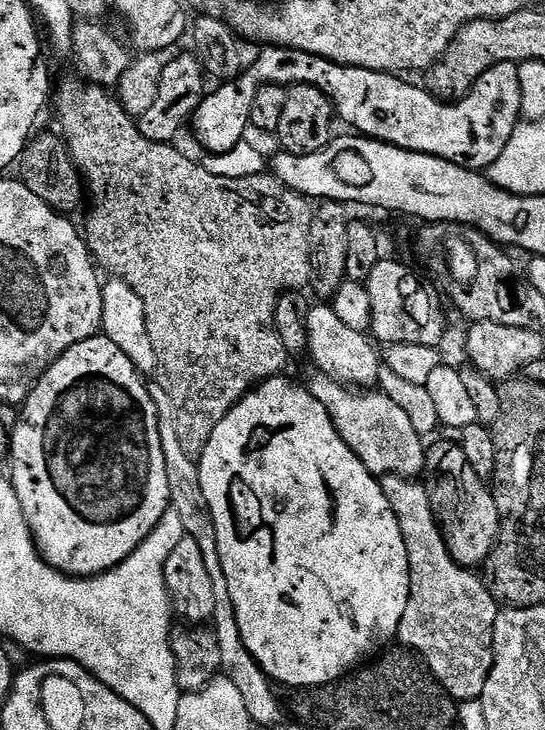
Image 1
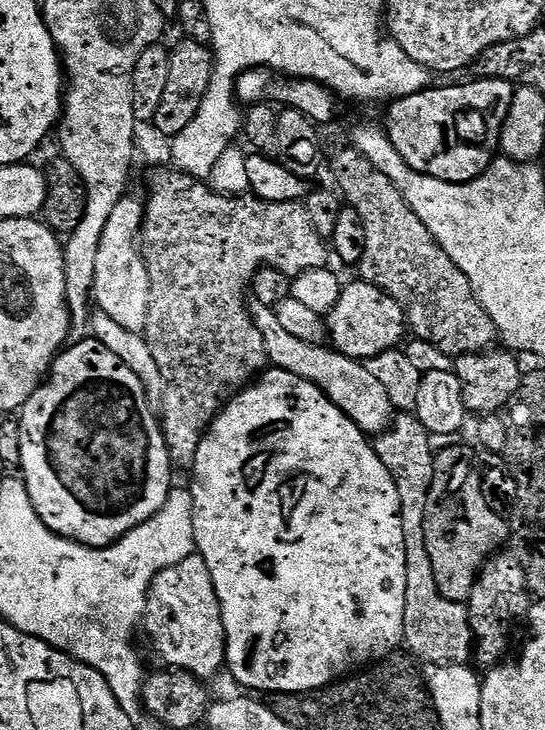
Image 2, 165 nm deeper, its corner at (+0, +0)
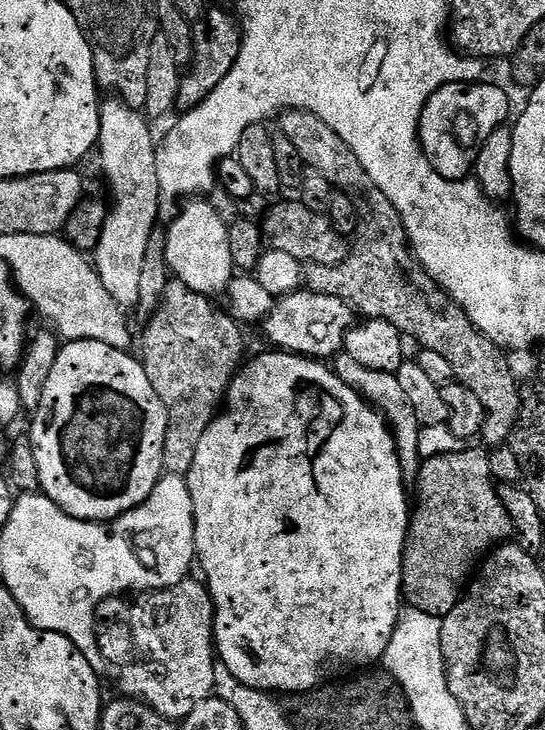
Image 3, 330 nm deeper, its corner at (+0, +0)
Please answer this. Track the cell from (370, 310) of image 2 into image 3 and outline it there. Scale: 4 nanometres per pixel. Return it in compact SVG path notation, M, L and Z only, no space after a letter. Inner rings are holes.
M301 290L279 297L272 305L271 314L263 320L262 328L272 343L269 345L275 349L324 362L344 351L344 339L353 324L354 313L346 302L330 298L326 294Z

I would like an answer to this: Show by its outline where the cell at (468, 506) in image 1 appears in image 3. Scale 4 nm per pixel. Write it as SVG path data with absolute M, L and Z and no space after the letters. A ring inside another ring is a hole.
M476 446L427 457L414 485L416 496L414 492L400 586L407 607L422 610L422 614L441 618L450 614L481 561L513 535L510 514L502 506L492 478L490 455L483 447L472 447Z

